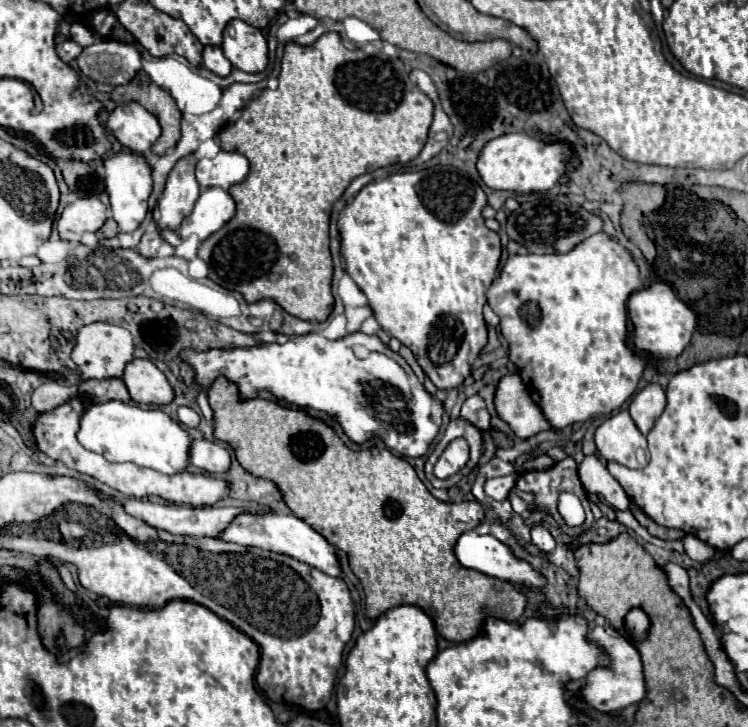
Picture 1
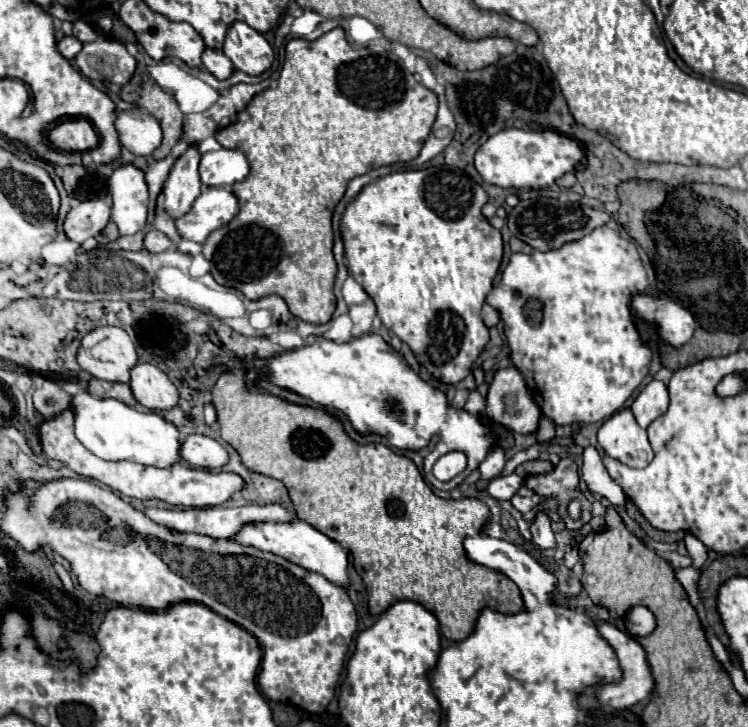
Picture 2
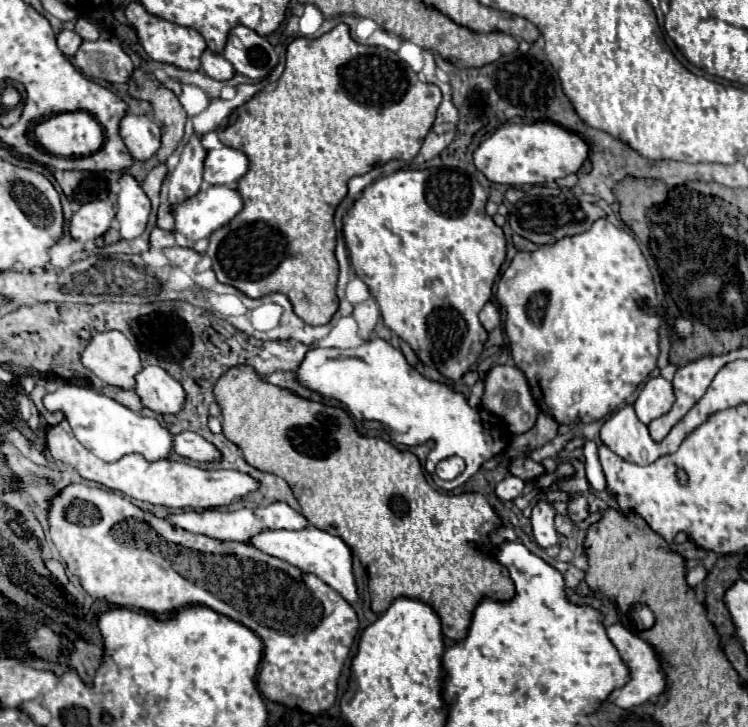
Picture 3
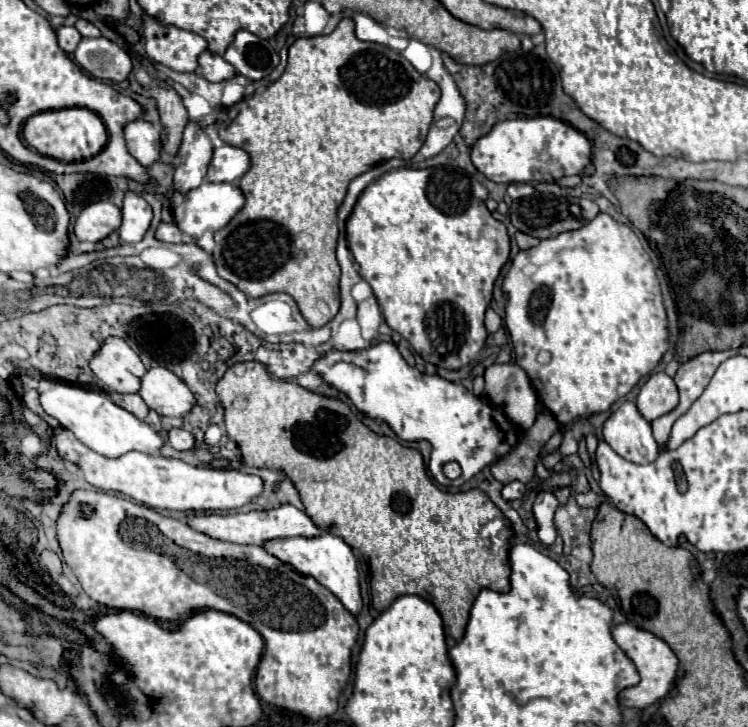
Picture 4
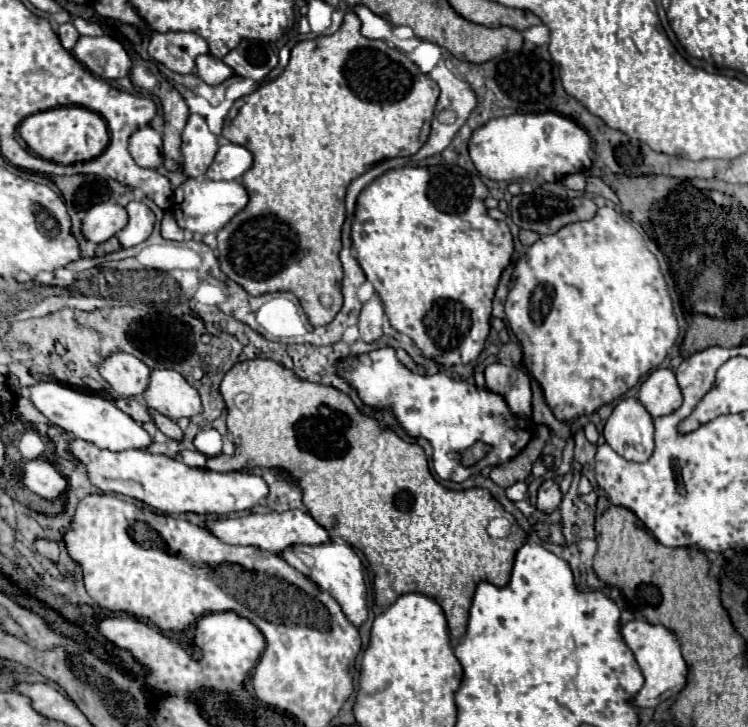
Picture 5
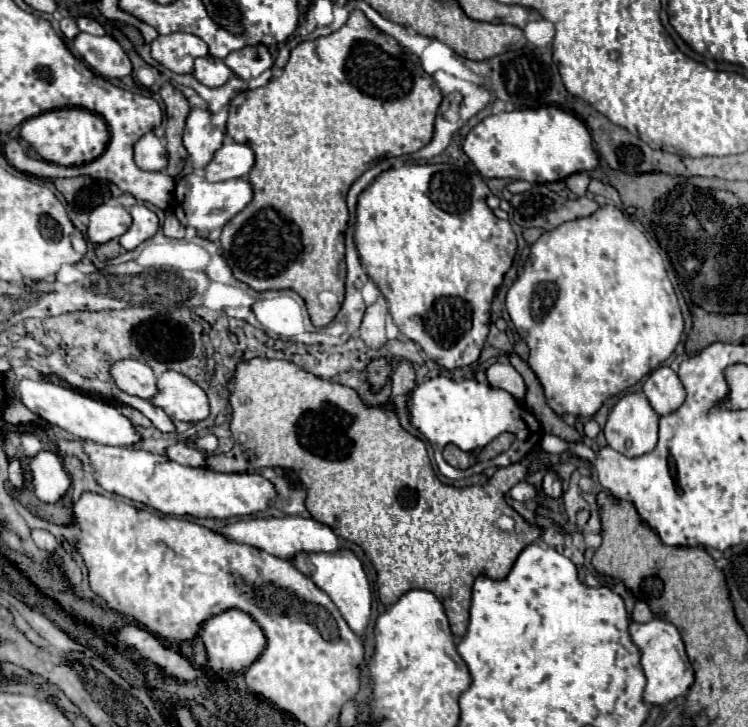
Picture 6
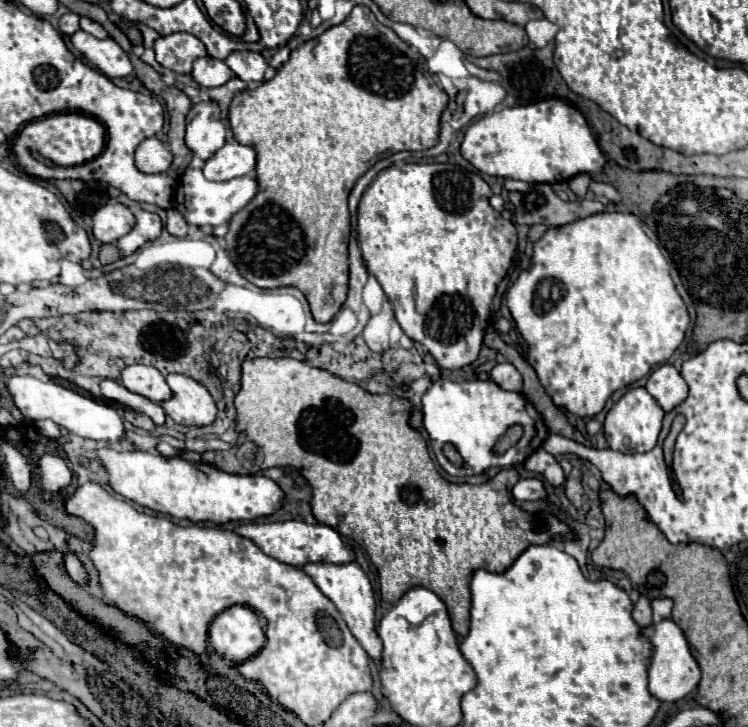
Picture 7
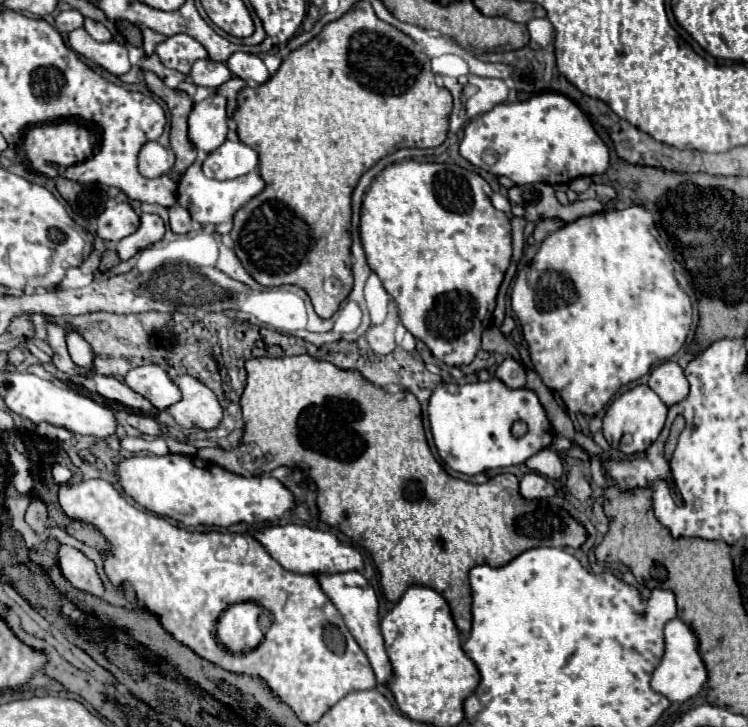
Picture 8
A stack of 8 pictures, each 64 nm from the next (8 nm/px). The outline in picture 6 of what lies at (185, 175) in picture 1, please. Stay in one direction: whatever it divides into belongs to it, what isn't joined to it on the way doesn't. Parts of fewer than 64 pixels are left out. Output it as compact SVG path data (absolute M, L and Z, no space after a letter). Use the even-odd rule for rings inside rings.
M192 108L186 118L184 128L184 146L188 150L194 168L202 170L222 146L224 130L212 124L212 114L206 108Z

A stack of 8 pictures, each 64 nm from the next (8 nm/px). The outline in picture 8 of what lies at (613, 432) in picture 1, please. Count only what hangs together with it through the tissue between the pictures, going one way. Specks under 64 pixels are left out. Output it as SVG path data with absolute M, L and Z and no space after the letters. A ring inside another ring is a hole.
M640 384L628 392L624 392L622 396L618 396L606 408L604 426L602 426L604 438L612 446L612 450L618 450L626 456L644 452L658 438L660 430L664 428L666 412L668 412L668 406L660 400L660 396L656 396L656 392L652 392L652 388L648 388L646 384Z

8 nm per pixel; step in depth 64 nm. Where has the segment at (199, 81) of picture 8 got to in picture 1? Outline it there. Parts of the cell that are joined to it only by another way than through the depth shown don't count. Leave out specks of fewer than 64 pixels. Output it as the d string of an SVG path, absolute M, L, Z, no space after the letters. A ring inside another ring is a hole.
M206 46L204 52L202 52L202 64L212 70L214 74L218 76L228 76L232 72L232 64L230 60L224 56L222 48L216 48L216 46Z

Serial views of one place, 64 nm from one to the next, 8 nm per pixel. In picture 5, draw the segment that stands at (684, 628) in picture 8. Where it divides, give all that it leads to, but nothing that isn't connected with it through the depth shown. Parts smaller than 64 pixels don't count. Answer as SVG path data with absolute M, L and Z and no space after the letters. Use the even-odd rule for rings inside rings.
M632 620L624 624L622 634L624 642L634 652L646 680L638 696L632 700L632 704L636 704L638 708L656 708L660 702L668 700L670 696L680 694L680 690L688 682L688 664L682 658L680 640L676 640L676 634L670 628L664 628L662 624L650 624L646 620Z

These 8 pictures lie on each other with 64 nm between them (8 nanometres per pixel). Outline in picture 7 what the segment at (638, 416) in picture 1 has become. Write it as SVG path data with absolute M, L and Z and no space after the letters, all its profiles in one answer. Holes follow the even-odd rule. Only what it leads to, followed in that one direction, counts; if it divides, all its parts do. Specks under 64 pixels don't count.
M662 364L658 366L648 382L646 390L658 400L658 404L664 408L664 412L670 412L688 396L688 384L680 376L680 370L674 364Z

